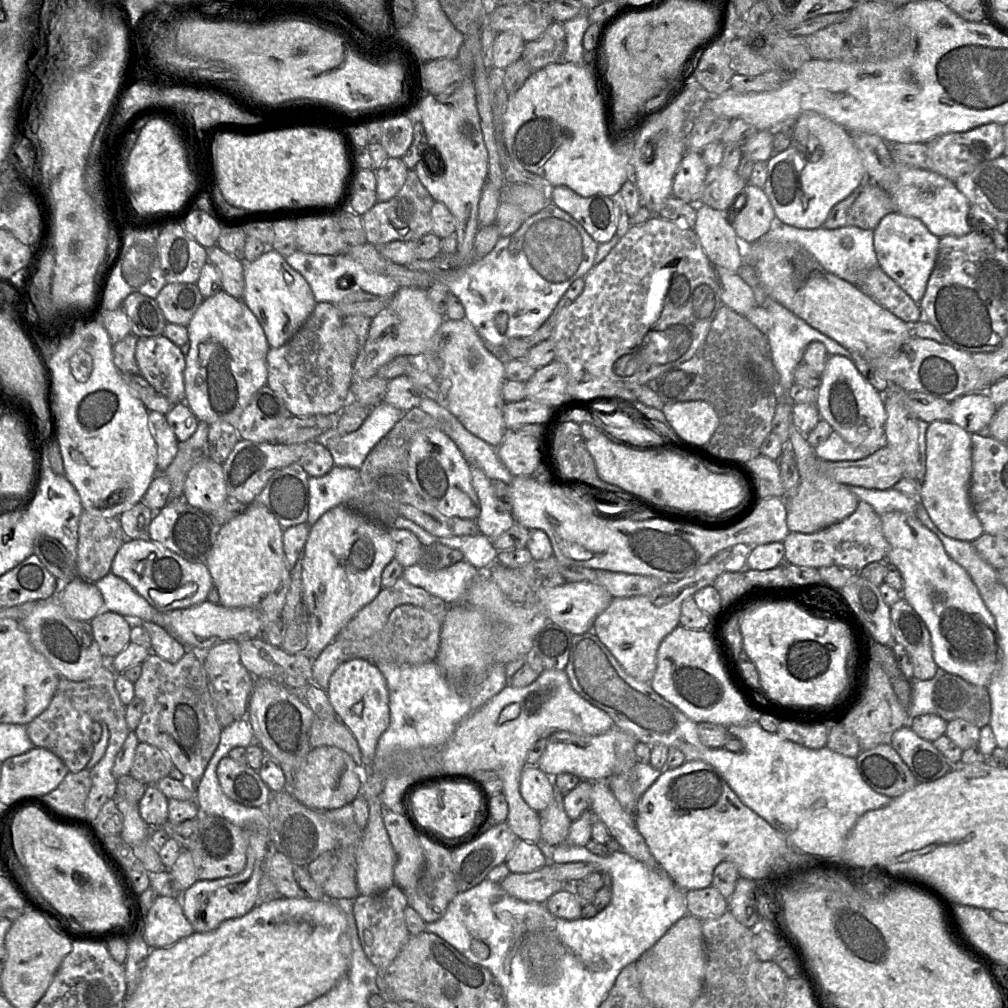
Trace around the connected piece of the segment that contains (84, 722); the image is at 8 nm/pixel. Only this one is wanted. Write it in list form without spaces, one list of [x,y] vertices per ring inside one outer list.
[[[55,693],[49,706],[25,726],[26,733],[35,747],[49,750],[59,757],[69,772],[79,772],[86,768],[92,755],[94,743],[90,738],[93,720],[84,712],[74,708],[62,693]]]

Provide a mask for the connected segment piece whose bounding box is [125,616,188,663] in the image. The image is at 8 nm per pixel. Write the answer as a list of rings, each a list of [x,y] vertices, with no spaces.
[[[125,616],[125,619],[131,626],[137,625],[147,631],[151,639],[150,651],[163,660],[177,663],[187,652],[188,647],[175,639],[164,628],[135,616]]]

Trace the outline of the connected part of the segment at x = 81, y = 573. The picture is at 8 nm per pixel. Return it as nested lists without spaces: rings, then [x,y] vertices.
[[[83,510],[78,527],[77,576],[92,583],[105,577],[125,542],[118,517],[96,516]]]

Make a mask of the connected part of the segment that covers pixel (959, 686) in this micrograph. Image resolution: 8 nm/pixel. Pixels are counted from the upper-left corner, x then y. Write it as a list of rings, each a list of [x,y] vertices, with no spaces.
[[[949,673],[942,675],[934,686],[933,702],[936,714],[946,722],[962,719],[978,728],[989,724],[991,704],[987,688],[969,683],[957,675]]]

